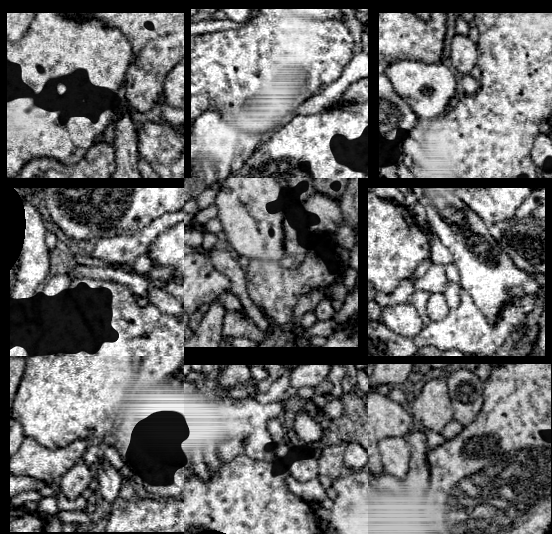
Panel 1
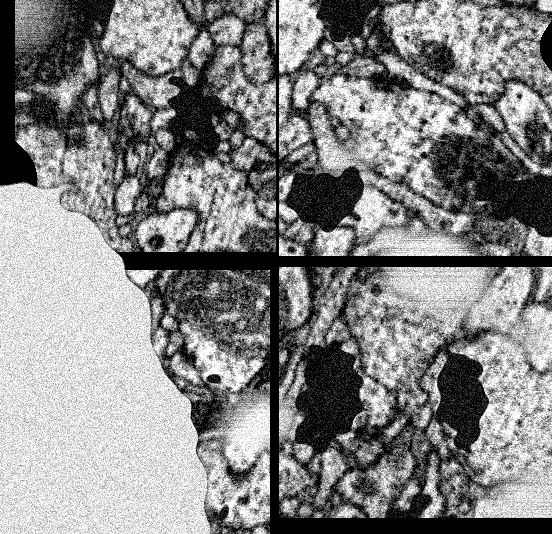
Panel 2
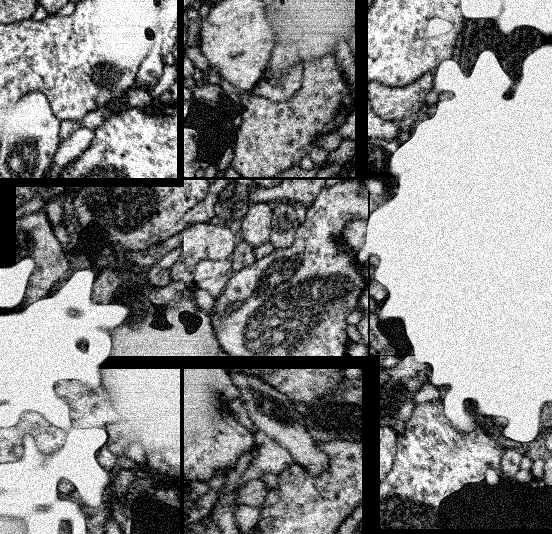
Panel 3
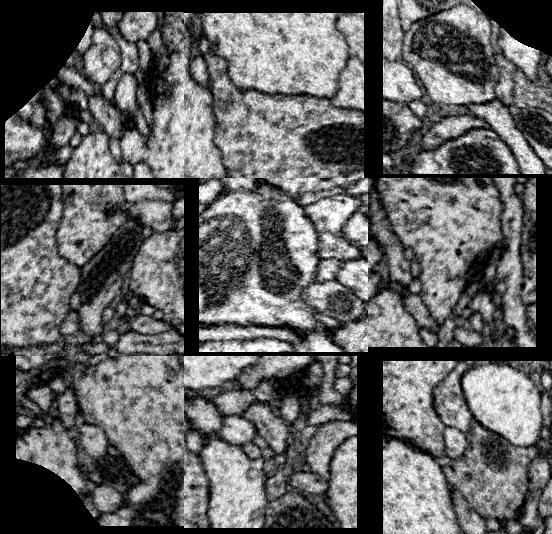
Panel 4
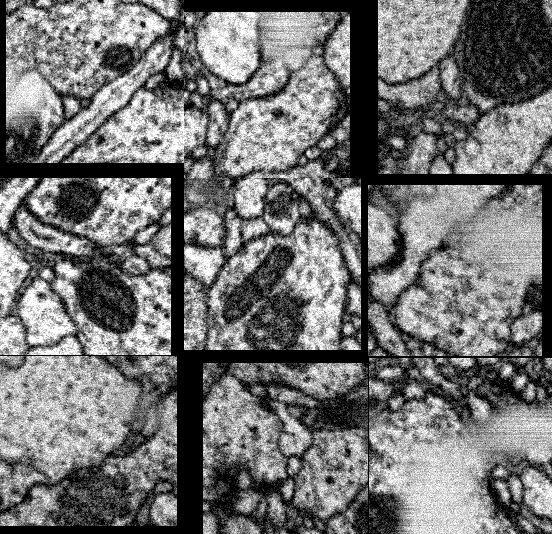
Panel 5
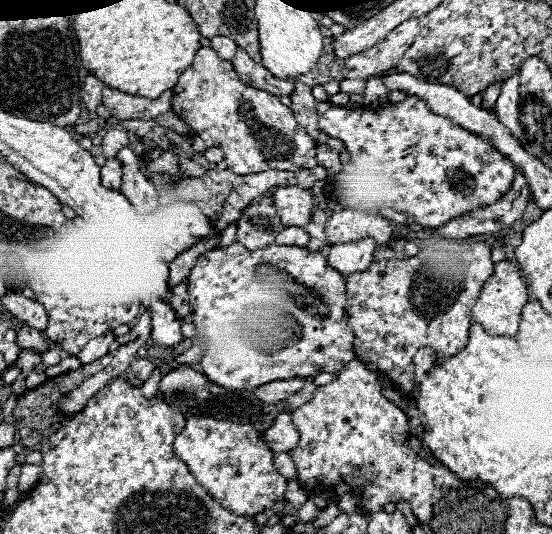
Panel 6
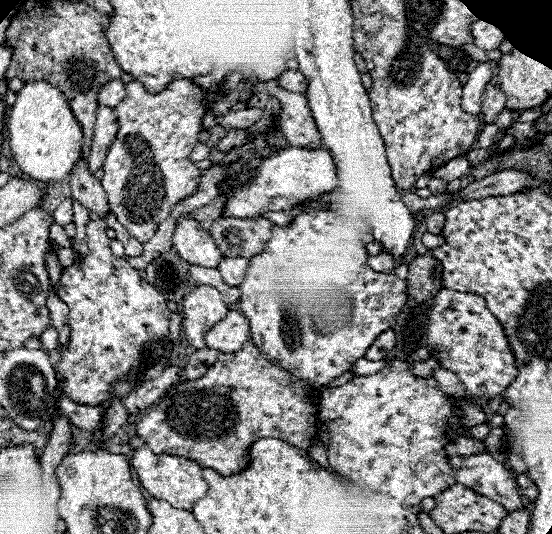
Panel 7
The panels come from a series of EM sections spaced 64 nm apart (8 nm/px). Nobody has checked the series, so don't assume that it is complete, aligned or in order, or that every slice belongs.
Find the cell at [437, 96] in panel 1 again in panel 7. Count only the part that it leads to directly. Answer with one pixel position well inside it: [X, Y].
[295, 174]

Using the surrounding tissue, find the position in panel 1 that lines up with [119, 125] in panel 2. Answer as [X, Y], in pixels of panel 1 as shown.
[97, 499]

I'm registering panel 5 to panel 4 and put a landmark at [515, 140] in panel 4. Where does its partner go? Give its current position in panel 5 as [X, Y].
[23, 182]

